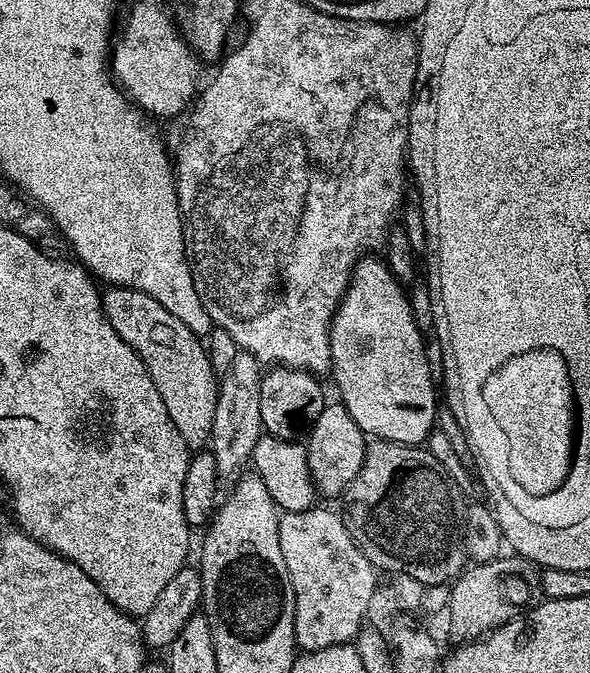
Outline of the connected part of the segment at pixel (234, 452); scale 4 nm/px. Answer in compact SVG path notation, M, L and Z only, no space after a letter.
M239 351L229 372L225 373L219 381L217 402L214 412L213 431L210 436L210 453L215 458L219 479L231 481L241 475L245 466L251 461L254 446L263 435L261 422L261 382L263 380L262 366L248 352Z

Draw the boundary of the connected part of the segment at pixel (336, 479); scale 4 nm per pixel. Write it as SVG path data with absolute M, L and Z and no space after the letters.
M330 402L324 406L323 413L312 425L306 439L308 439L306 441L308 469L317 493L321 497L343 497L344 493L348 491L350 482L361 469L365 458L368 440L364 432L354 422L354 418L350 417L350 412L346 410L344 404Z

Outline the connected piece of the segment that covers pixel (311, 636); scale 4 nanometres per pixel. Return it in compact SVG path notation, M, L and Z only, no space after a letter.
M320 507L284 512L278 526L278 546L282 546L294 590L296 647L304 652L355 641L369 619L368 607L378 581L377 569L362 554L343 519Z

